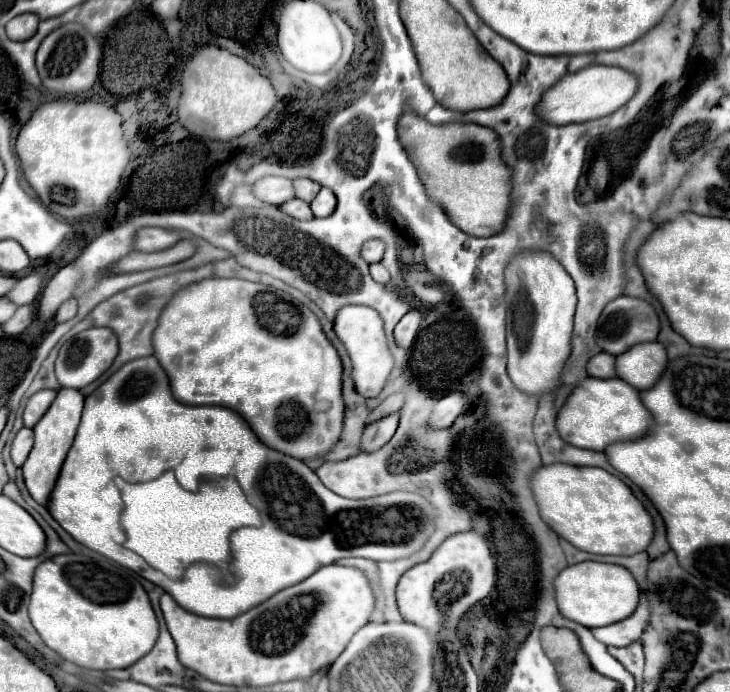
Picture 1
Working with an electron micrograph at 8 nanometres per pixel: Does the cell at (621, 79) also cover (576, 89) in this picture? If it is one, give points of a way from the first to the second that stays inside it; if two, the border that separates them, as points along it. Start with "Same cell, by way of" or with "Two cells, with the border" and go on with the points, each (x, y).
Same cell, by way of (598, 92)

